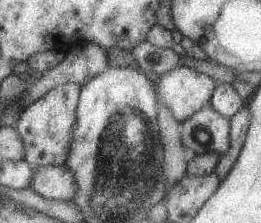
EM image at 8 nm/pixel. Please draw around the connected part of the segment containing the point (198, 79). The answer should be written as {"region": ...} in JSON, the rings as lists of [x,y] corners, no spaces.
{"region":[[[187,66],[176,67],[157,77],[157,101],[170,109],[178,121],[188,119],[198,109],[209,105],[217,82]]]}

